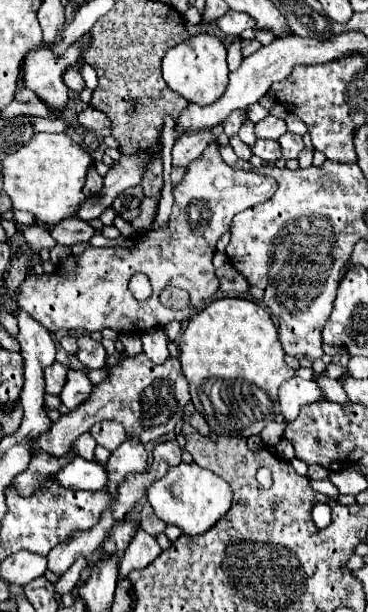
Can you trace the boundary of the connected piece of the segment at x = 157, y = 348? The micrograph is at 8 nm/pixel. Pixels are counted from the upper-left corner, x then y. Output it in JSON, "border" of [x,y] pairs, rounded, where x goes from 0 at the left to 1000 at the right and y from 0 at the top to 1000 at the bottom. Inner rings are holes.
{"border":[[[443,531],[389,544],[383,557],[389,557],[389,574],[399,577],[399,583],[410,583],[410,590],[448,590],[459,583],[459,574],[454,574],[459,557]]]}

